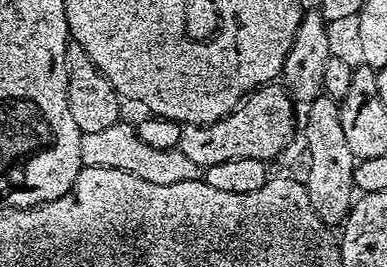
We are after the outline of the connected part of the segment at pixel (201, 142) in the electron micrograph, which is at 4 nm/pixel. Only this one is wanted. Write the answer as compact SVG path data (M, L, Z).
M281 83L260 85L253 90L237 108L232 109L223 119L212 121L209 125L185 125L177 140L177 149L192 162L208 167L215 163L227 163L231 159L259 159L260 161L272 162L272 157L277 157L293 141L293 132L298 132L299 117L293 114L295 102L289 96L289 92Z

